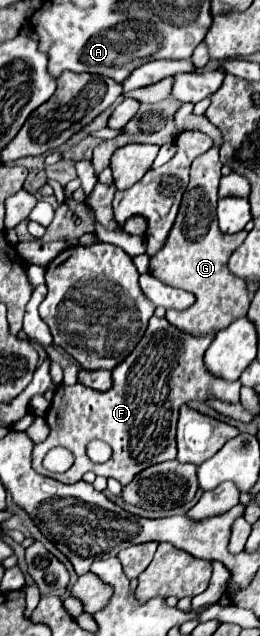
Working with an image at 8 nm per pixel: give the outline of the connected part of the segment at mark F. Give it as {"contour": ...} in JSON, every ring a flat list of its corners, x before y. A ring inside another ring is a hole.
{"contour":[[151,317,151,323,139,345,121,365,113,369,113,387,107,393,95,393,93,389,79,383,61,387,63,395,57,395,55,391,51,409,45,415,49,437,43,443,35,445,33,469,67,485,81,481,83,473,87,471,93,471,101,477,113,477,121,485,129,485,133,477,143,469,175,459,175,425,179,407,183,403,205,401,207,397,217,397,221,401,239,401,241,383,211,375,203,363,203,355,213,337,215,333,195,337,179,331,165,319],[91,439,103,439,111,445,113,455,107,463,87,463,85,447],[57,445,69,449,75,455,75,465,65,473,51,473,41,465,45,453]]}

